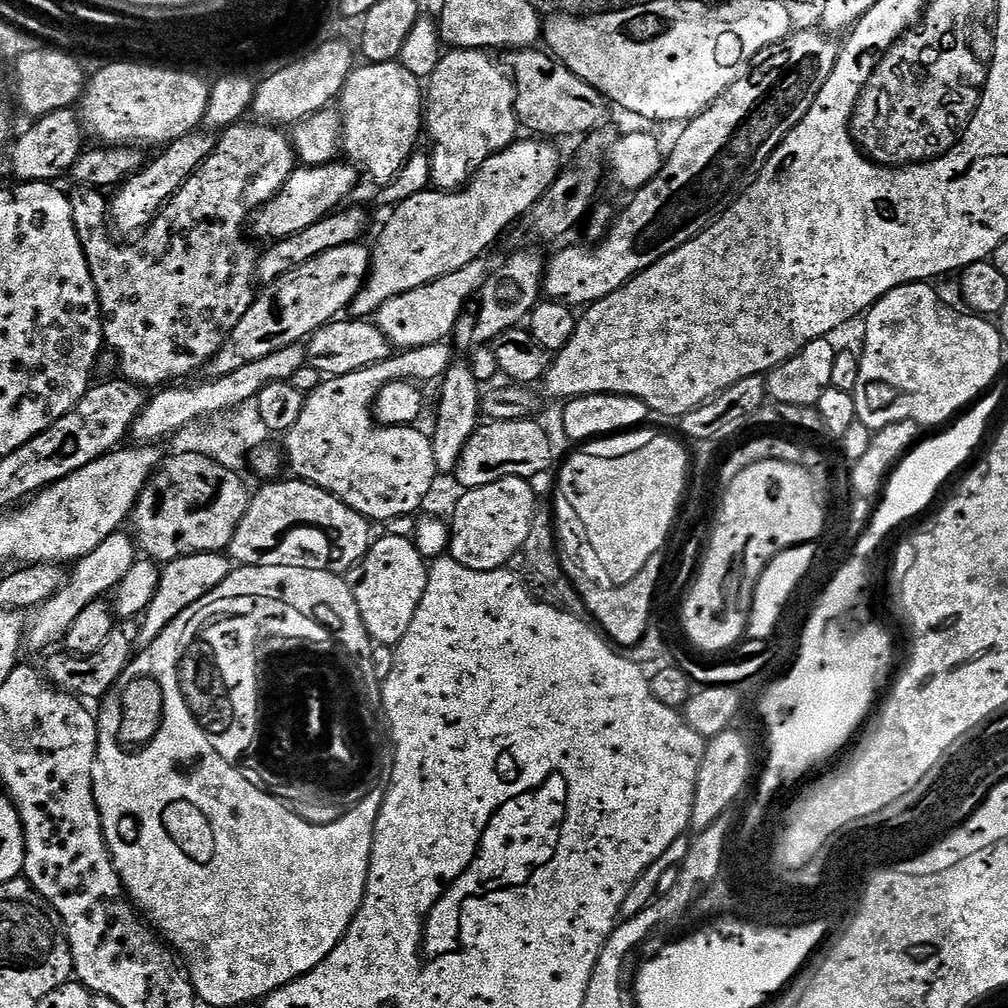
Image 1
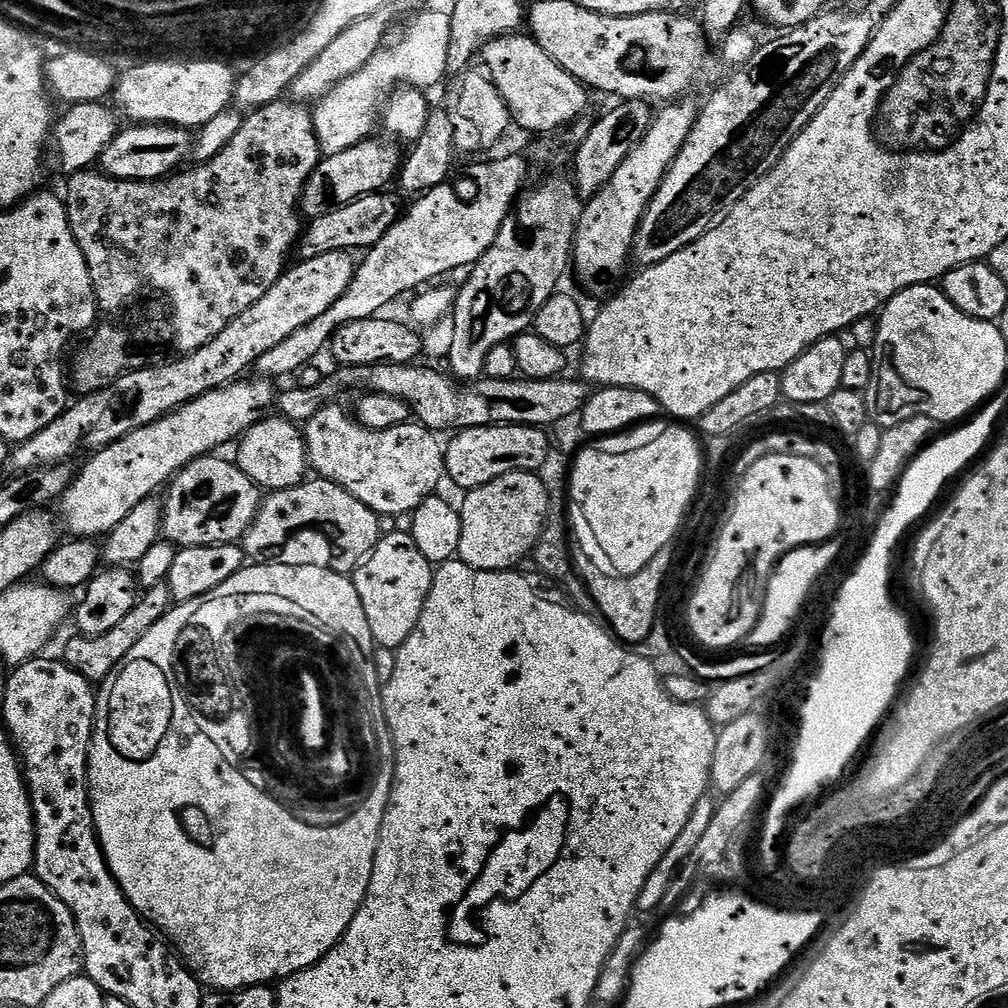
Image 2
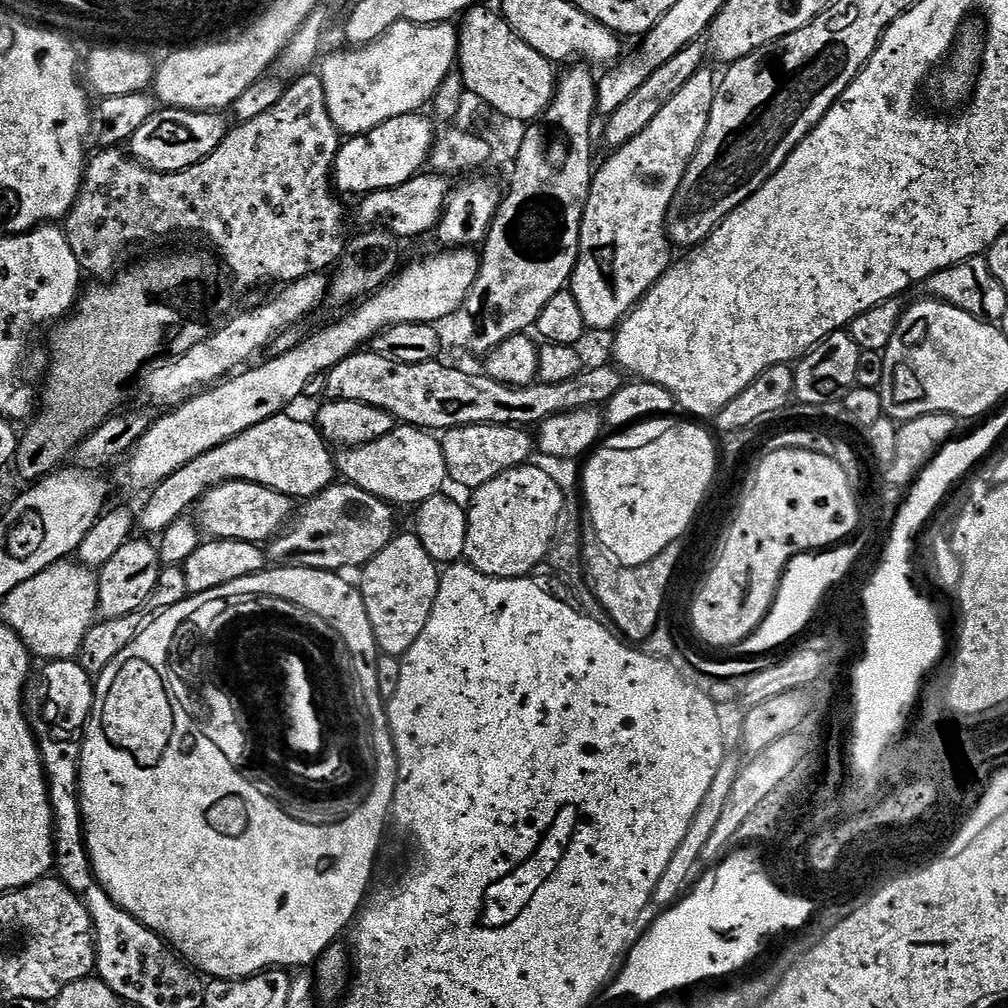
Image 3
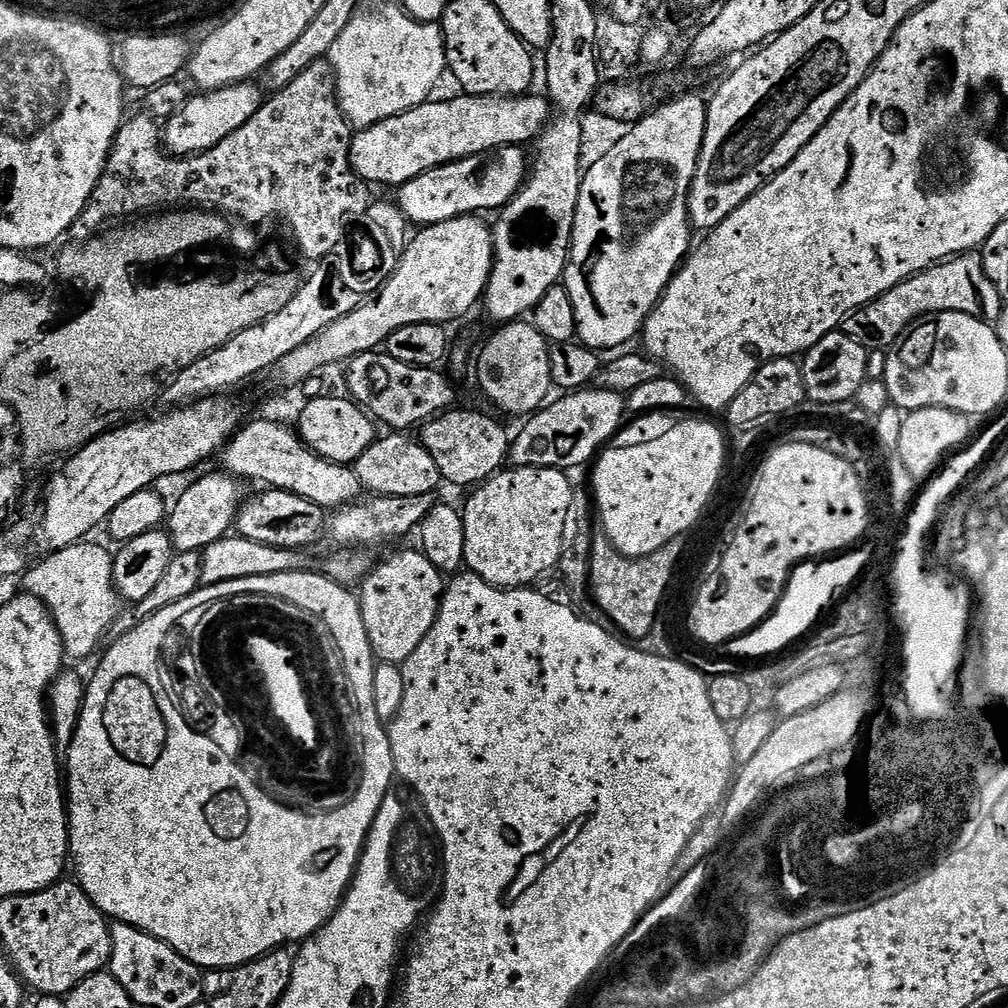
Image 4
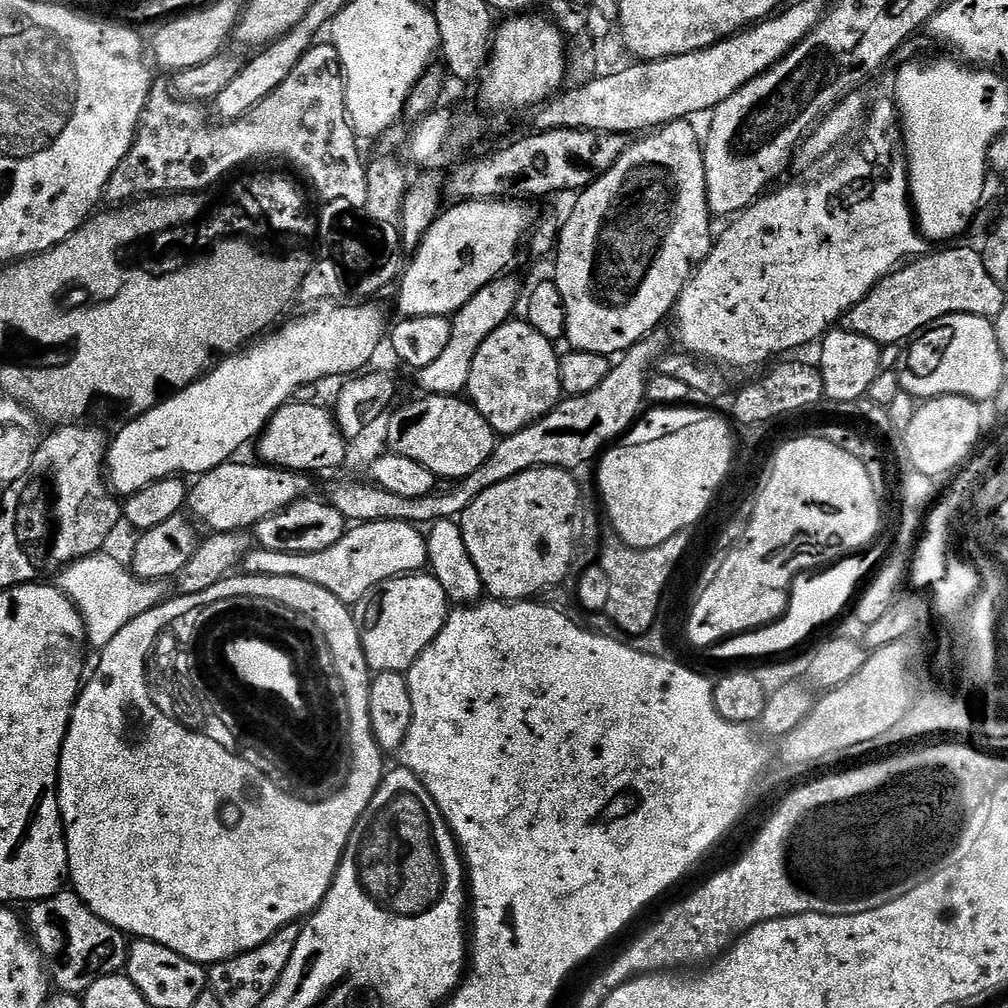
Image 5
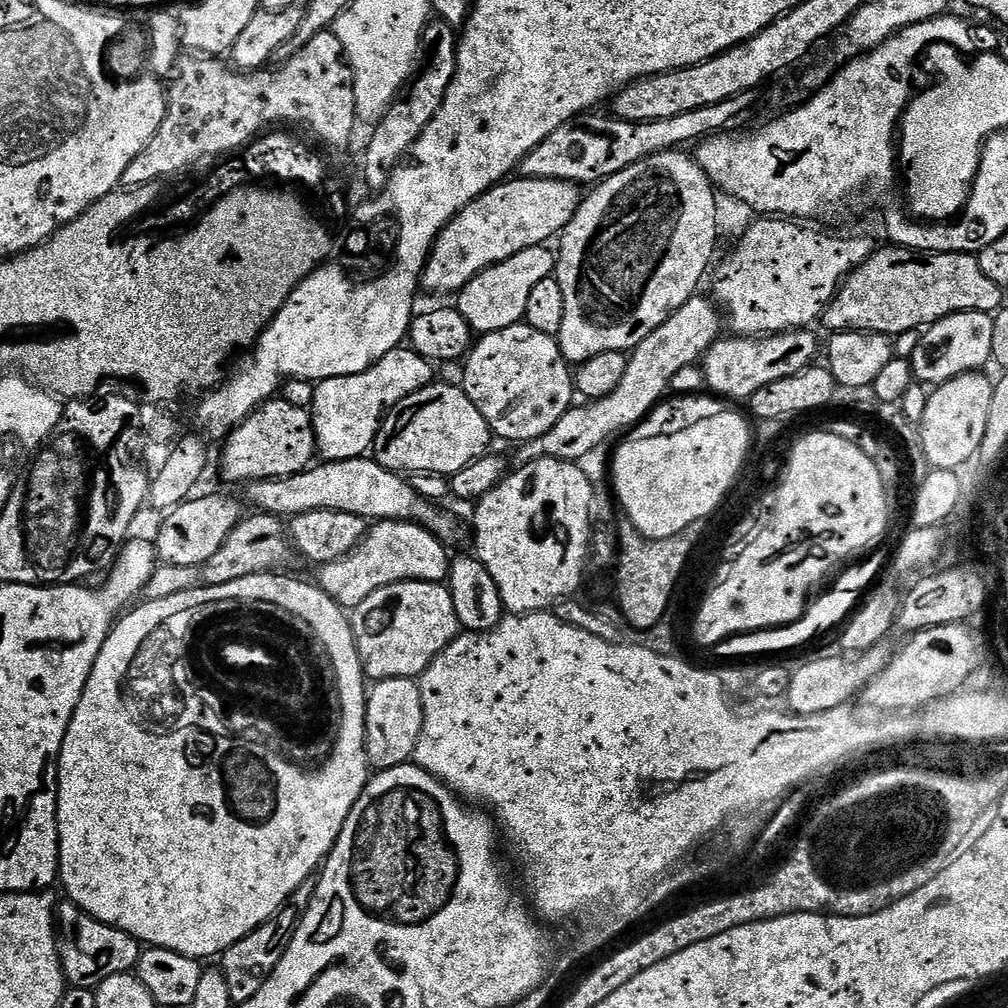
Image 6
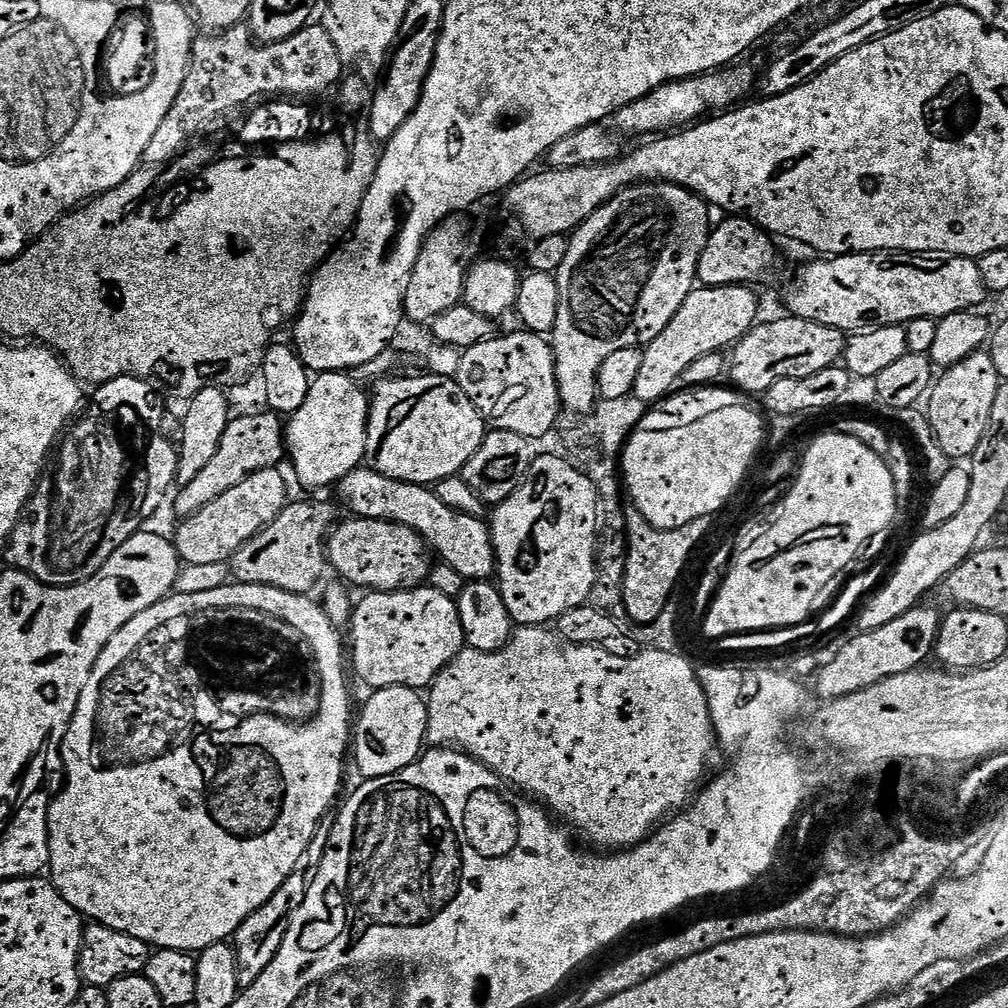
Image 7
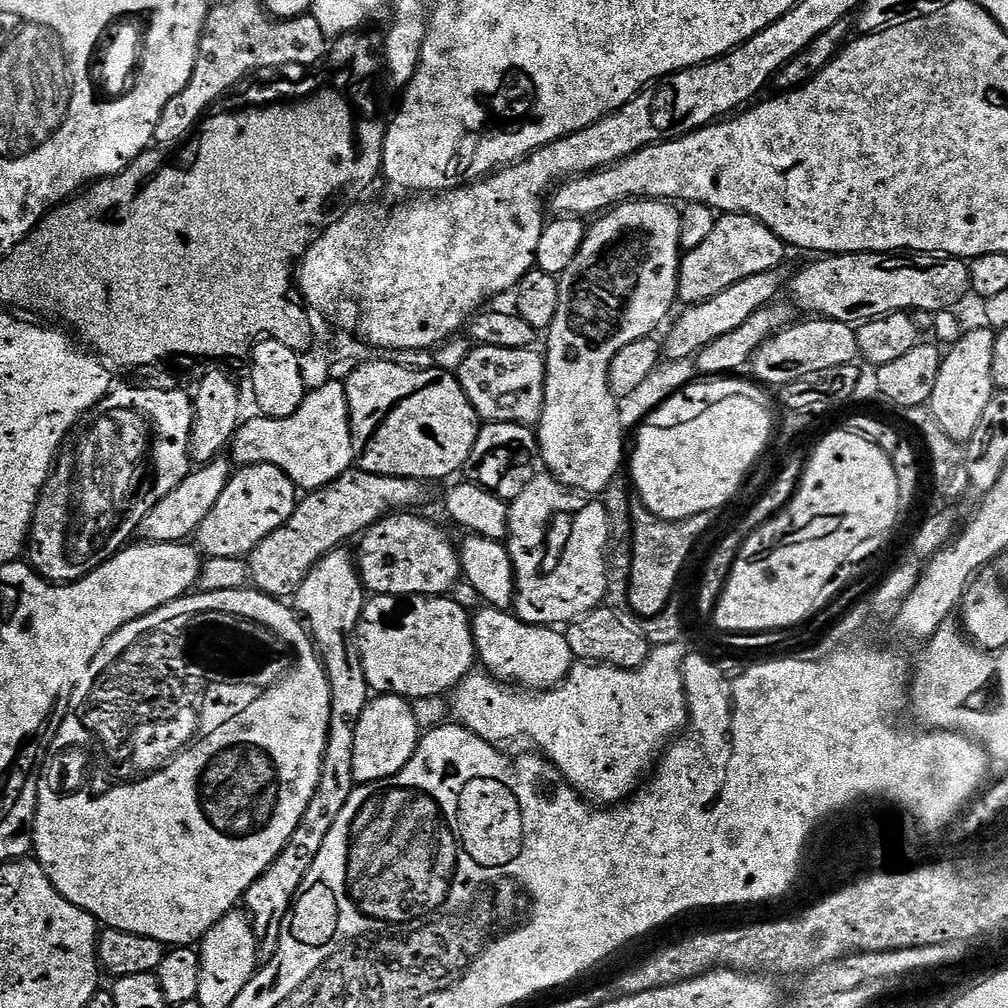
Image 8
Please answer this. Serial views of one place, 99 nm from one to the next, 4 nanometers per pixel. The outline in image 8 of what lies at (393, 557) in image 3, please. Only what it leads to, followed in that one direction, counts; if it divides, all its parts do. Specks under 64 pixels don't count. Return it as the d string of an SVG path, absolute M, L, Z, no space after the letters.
M444 596L365 599L356 634L369 689L376 694L402 696L412 702L451 693L473 671L478 660L470 614Z

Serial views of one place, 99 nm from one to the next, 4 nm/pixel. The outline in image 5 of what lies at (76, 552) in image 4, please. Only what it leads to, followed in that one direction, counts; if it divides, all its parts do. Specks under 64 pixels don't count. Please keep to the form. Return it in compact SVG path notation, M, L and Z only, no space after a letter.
M101 550L94 556L84 556L67 564L58 573L58 587L68 596L69 602L80 611L84 620L84 635L87 643L102 650L138 614L146 614L154 606L169 599L170 588L163 580L143 580L134 575L131 567L124 564L116 556L107 556L107 551Z

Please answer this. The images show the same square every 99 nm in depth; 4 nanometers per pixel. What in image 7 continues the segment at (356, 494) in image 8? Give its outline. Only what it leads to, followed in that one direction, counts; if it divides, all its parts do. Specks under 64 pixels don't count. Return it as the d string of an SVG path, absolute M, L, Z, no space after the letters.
M290 502L250 542L243 544L230 561L230 572L239 583L278 586L278 590L311 593L316 579L326 572L326 541L337 523L336 512L328 504Z

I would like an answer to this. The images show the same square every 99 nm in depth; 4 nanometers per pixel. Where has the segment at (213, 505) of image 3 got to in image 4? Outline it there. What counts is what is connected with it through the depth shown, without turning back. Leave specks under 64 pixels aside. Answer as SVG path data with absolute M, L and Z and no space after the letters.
M264 490L253 500L245 499L236 516L235 531L252 542L268 544L271 547L304 550L307 544L315 542L326 532L326 512L314 502L293 492Z

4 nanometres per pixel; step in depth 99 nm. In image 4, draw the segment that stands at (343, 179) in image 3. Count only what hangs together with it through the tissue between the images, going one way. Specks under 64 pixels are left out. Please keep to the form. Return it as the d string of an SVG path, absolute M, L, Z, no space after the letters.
M459 95L453 100L433 99L374 126L359 129L352 138L352 171L372 186L399 186L418 178L418 174L426 170L467 156L483 156L497 148L531 145L548 127L554 112L543 95Z

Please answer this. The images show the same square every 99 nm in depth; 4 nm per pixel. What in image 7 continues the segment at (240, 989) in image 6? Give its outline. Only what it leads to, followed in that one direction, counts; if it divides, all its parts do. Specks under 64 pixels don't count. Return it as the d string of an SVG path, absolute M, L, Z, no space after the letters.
M332 814L322 817L318 830L314 830L314 838L310 838L310 846L306 846L302 858L298 858L298 866L294 866L290 878L286 878L286 882L282 882L282 886L278 886L278 890L274 894L274 898L270 898L270 902L266 902L258 910L254 910L254 914L250 914L250 918L246 918L246 922L242 922L242 926L238 926L234 937L234 947L238 962L238 982L241 989L254 986L254 982L258 982L258 978L262 978L262 970L266 970L266 966L270 966L270 962L274 962L278 950L282 950L282 938L286 938L286 930L292 921L292 915L296 913L298 906L302 906L308 893L308 882L318 870L318 866L322 862L322 854L326 854L326 846L330 842L330 834L334 830L335 821L335 815Z

